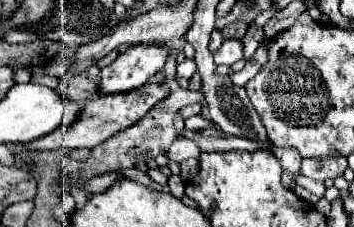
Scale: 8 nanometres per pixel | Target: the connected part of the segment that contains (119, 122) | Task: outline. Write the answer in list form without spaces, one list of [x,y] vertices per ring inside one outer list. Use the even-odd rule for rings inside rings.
[[[148,83],[146,87],[138,87],[136,91],[128,91],[124,95],[104,95],[104,97],[92,97],[88,103],[84,103],[84,109],[80,111],[80,119],[72,123],[72,127],[58,127],[52,131],[52,135],[44,135],[44,139],[34,139],[32,143],[24,145],[24,149],[36,149],[36,151],[52,151],[52,149],[76,149],[76,147],[96,147],[104,143],[108,137],[112,137],[116,131],[122,131],[124,127],[134,125],[140,121],[150,107],[154,107],[160,99],[168,97],[168,87],[158,83]]]

